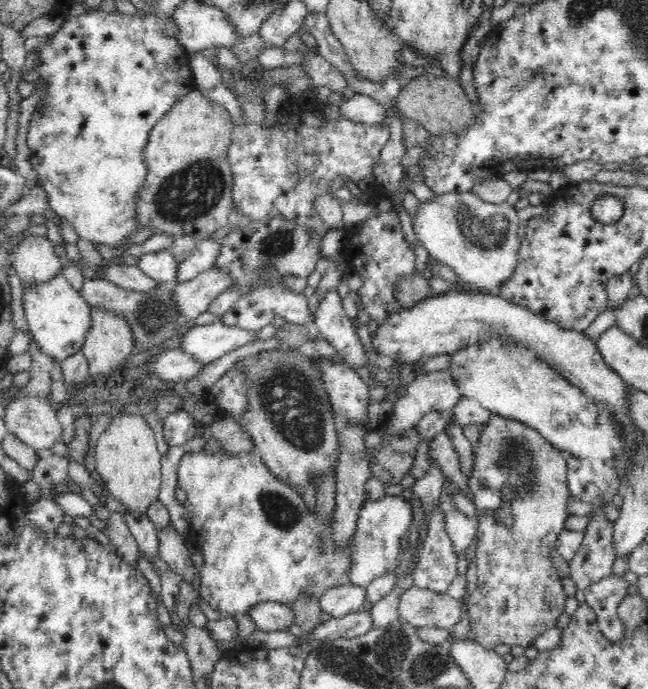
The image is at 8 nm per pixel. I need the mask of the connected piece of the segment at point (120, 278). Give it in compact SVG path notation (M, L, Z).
M107 261L106 266L101 266L100 269L104 280L126 290L151 293L154 289L159 288L157 280L146 276L138 265L115 264Z

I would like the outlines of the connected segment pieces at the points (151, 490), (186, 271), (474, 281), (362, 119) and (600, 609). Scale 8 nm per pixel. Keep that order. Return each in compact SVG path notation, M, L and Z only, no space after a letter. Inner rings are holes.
M124 414L111 419L105 431L98 438L94 450L95 468L107 486L109 495L120 501L126 510L141 515L147 512L153 502L159 500L162 454L158 452L154 430L141 415Z
M210 238L197 240L193 253L178 266L176 270L176 280L181 283L192 280L198 273L211 269L220 256L220 241Z
M472 192L449 193L438 195L431 202L420 202L419 210L411 222L420 244L428 250L430 258L450 266L464 282L478 288L479 292L495 294L512 276L518 264L521 240L518 236L520 221L516 212L515 208L507 203L484 202Z
M357 94L349 99L338 99L341 116L348 121L380 126L382 122L389 119L388 112L382 104L376 102L371 97Z
M612 574L583 590L586 603L597 615L599 629L608 641L620 642L624 638L624 623L620 621L617 611L620 602L629 596L629 586L622 575Z

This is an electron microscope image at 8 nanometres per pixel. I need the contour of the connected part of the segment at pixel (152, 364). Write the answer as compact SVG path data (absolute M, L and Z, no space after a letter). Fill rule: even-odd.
M182 349L162 350L146 362L148 371L159 378L172 383L184 383L196 378L205 364L196 361L196 357L188 355Z

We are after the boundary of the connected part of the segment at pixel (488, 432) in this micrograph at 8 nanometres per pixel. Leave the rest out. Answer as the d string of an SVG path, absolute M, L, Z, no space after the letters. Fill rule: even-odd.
M491 413L473 452L474 467L472 475L468 477L468 486L473 493L472 502L478 516L478 584L464 604L471 628L464 638L477 642L488 650L493 650L498 644L530 647L538 635L556 627L556 621L564 613L569 598L562 589L562 579L552 564L552 550L570 515L568 509L571 492L567 485L566 454L532 427L498 413Z

